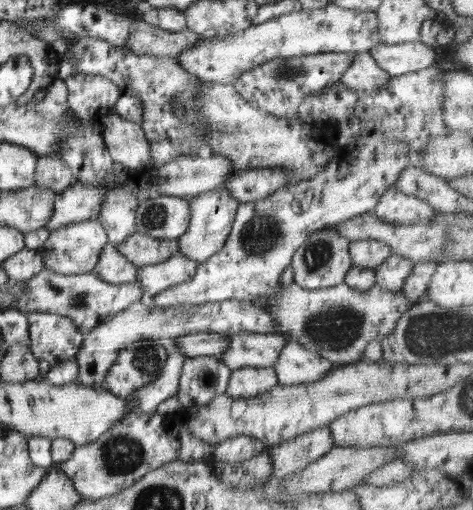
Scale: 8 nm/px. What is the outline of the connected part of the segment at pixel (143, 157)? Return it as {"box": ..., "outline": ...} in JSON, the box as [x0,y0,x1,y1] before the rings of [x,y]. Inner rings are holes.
{"box":[100,111,151,169],"outline":[[[112,111],[101,117],[100,134],[113,163],[128,169],[151,162],[142,128]]]}

